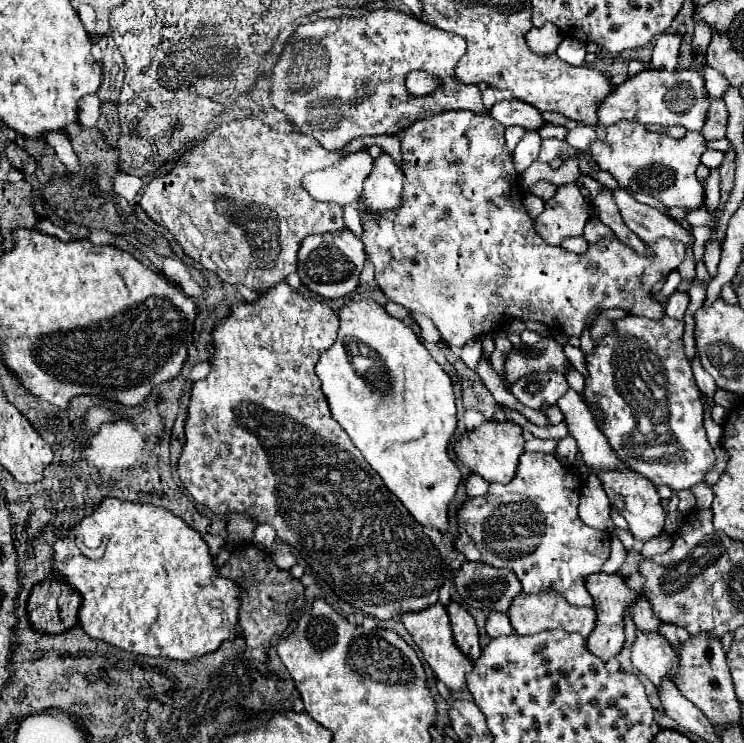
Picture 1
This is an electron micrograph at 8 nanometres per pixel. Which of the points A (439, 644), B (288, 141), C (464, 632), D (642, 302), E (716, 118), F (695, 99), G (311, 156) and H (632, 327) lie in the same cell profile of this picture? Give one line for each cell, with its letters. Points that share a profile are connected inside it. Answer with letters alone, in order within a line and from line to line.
A
B G
C
D
E
F
H

